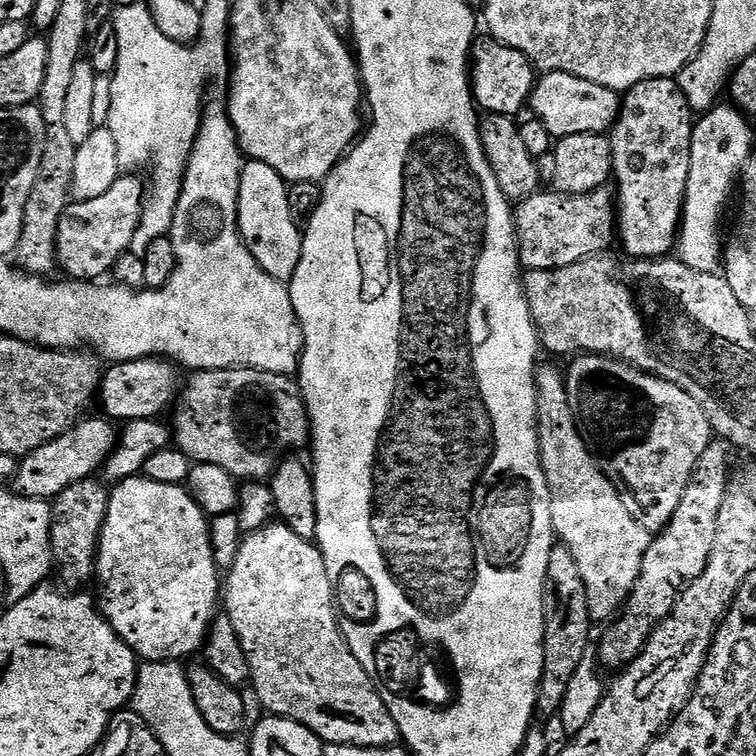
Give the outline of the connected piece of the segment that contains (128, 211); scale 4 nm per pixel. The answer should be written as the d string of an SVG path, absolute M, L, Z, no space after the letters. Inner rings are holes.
M121 175L120 179L98 198L90 202L81 200L69 203L60 219L56 235L56 258L61 269L69 272L76 282L96 282L104 276L120 259L129 255L134 234L144 217L146 184L136 176Z

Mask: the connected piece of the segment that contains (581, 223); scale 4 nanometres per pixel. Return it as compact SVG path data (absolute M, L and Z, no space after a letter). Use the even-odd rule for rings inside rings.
M611 187L595 188L593 192L566 196L559 190L541 190L530 198L519 201L514 208L516 221L516 249L520 252L521 265L527 271L554 270L582 262L591 256L599 256L613 247L618 236L616 227L616 201Z

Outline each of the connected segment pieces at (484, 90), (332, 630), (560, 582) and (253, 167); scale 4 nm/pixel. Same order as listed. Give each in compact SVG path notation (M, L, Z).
M491 38L477 39L476 43L472 45L470 75L472 78L472 97L476 99L477 105L484 112L494 116L510 116L513 118L519 117L519 112L523 108L525 111L529 107L532 91L538 79L537 69L528 61L526 54L522 54L518 50Z
M283 522L268 523L264 528L258 529L257 532L249 532L241 539L240 549L233 559L232 567L227 576L222 584L222 600L225 605L228 603L226 617L237 630L238 638L241 639L251 672L250 687L252 686L253 690L256 691L257 698L264 703L265 709L263 711L265 713L281 716L306 726L325 745L349 744L359 748L390 748L401 739L398 726L394 722L390 710L384 704L384 696L376 688L376 683L372 681L372 674L365 670L362 662L358 662L358 658L354 658L353 645L344 639L342 621L336 606L336 589L332 587L332 574L326 570L326 558L320 553L319 547L313 541L300 538Z
M557 543L550 554L548 581L544 587L544 669L540 693L536 699L536 711L541 717L549 718L559 713L563 699L569 689L570 680L590 646L594 621L588 609L586 586L574 554L565 544Z
M249 159L244 169L240 171L240 233L244 235L244 244L250 250L250 254L275 280L291 281L294 270L298 270L298 262L302 254L301 225L296 225L292 217L292 200L288 197L289 185L285 183L278 171L271 169L266 162Z

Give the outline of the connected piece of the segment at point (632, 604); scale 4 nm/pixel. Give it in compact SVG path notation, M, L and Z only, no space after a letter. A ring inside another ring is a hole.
M713 438L706 450L702 450L696 473L686 486L686 494L682 494L682 502L678 504L674 518L653 539L646 552L632 597L609 627L613 628L598 643L599 663L605 669L627 668L644 651L644 643L652 631L674 610L681 592L700 577L702 570L706 570L714 550L714 538L718 534L718 514L730 491L728 452L728 441L719 438Z

